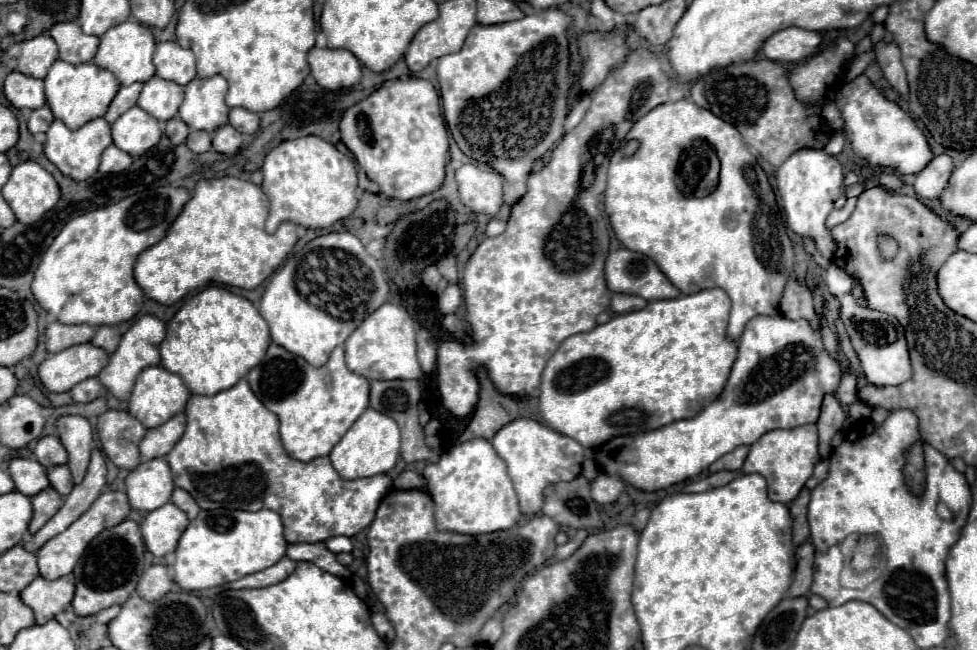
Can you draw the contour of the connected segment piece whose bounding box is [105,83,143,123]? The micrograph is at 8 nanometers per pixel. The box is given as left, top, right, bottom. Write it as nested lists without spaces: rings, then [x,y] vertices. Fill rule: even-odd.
[[[133,83],[133,85],[121,87],[119,93],[115,95],[115,99],[111,101],[105,119],[107,119],[109,123],[113,123],[121,113],[125,113],[129,107],[133,107],[133,105],[137,103],[137,99],[139,99],[141,89],[143,89],[143,83]]]

